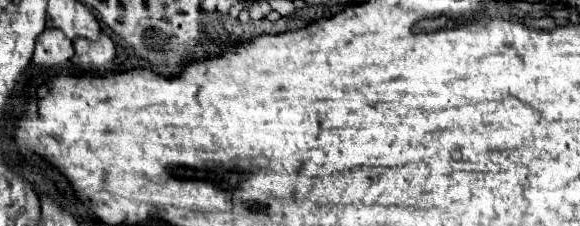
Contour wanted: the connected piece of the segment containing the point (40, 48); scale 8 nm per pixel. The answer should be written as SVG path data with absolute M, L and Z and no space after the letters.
M44 30L42 36L36 38L34 64L52 68L58 64L66 64L72 56L74 56L74 46L62 32Z

